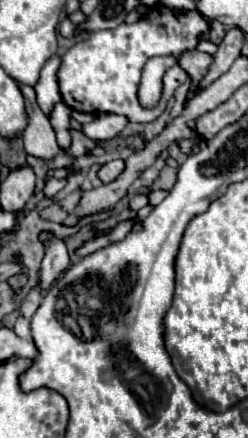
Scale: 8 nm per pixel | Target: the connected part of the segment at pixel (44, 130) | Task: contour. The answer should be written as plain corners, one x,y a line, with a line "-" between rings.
19,86
25,96
25,108
29,114
29,124
23,132
23,144
25,152
39,158
39,160
51,160
59,154
59,146
55,140
55,132
49,124
49,118
39,108
35,100
35,90
29,86

